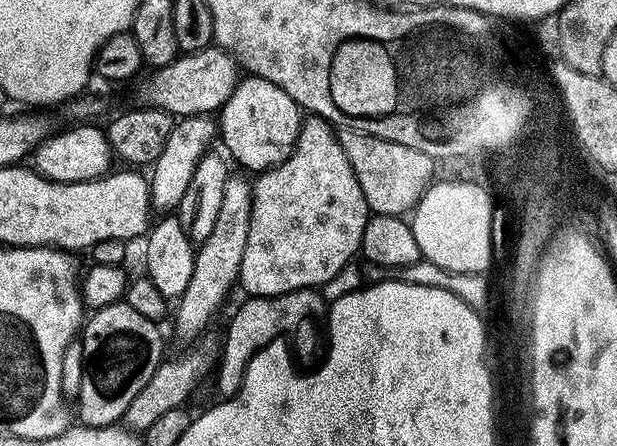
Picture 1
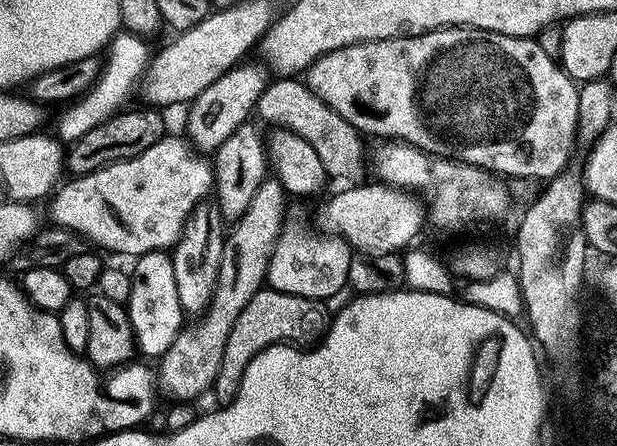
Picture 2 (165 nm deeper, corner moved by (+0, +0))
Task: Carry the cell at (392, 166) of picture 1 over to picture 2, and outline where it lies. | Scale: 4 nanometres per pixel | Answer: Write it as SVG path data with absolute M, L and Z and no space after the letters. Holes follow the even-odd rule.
M276 78L262 90L254 109L255 115L296 132L310 146L314 146L322 162L325 173L332 176L356 176L364 164L364 144L361 133L355 126L346 122L322 98L318 98L300 78Z

